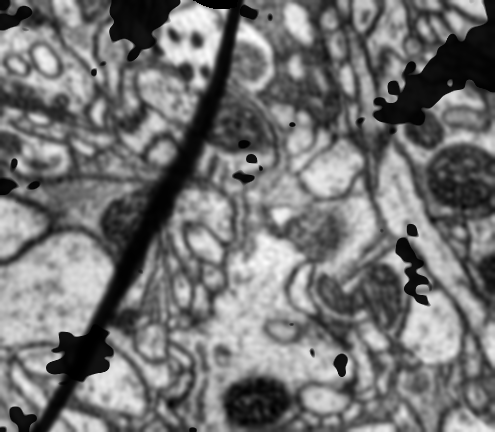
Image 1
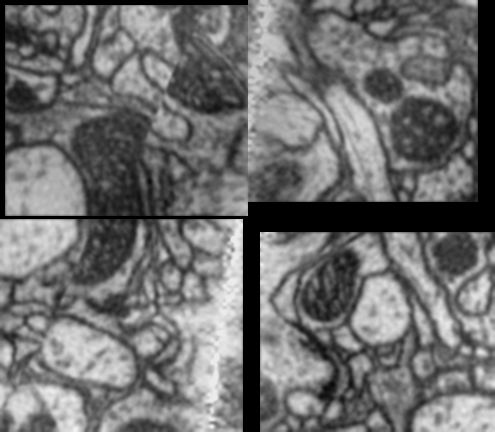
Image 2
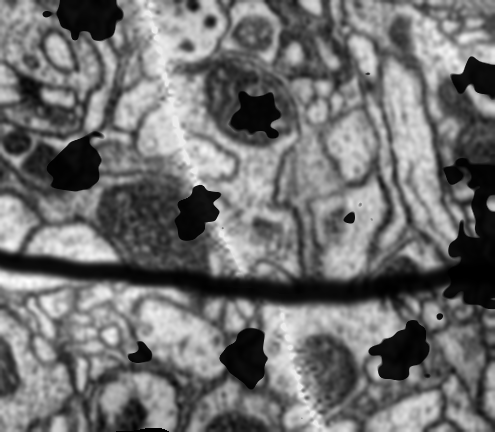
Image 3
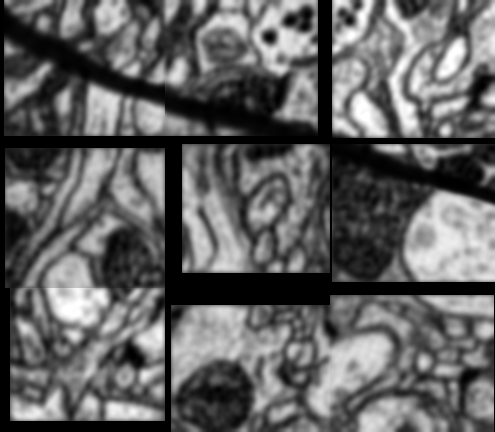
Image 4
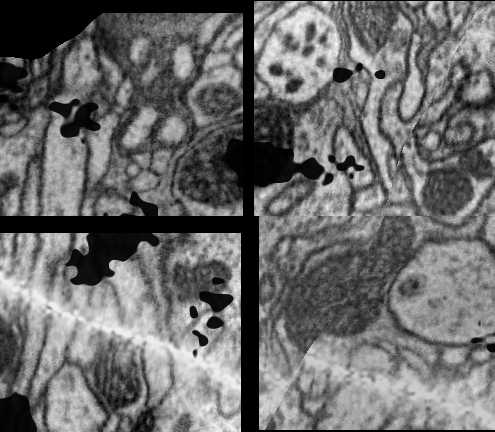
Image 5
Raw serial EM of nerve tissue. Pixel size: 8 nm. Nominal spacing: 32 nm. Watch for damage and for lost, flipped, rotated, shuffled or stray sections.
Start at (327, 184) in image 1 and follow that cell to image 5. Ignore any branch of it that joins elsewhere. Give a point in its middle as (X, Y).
(113, 211)

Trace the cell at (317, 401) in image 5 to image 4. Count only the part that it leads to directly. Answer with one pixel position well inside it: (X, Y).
(300, 377)

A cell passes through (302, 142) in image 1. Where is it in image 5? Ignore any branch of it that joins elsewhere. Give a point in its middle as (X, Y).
(147, 180)

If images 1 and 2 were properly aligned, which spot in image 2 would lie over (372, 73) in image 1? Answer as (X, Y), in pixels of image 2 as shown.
(307, 38)

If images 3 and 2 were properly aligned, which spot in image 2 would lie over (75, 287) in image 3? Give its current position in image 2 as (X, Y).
(6, 279)

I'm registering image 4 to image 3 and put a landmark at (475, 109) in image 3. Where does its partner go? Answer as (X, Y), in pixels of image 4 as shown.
(44, 89)

